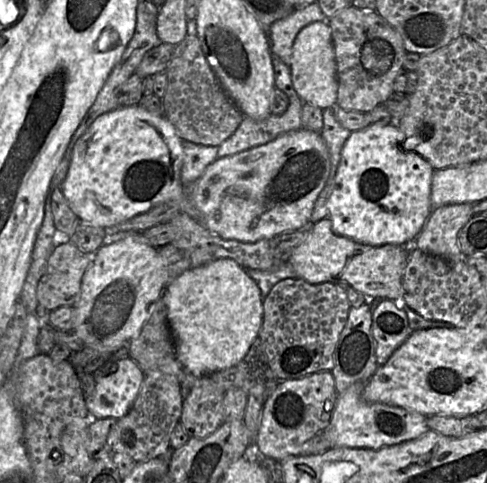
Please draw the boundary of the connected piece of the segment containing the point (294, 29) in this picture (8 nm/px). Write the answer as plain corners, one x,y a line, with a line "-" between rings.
314,2
296,8
286,18
275,21
267,31
273,56
290,66
297,34
310,23
326,20
318,2

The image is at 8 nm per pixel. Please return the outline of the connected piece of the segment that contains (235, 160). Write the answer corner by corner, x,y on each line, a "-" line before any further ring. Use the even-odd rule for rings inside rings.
306,128
283,134
267,144
230,155
217,158
203,172
201,177
190,187
190,198
195,207
201,213
204,225
210,232
225,240
238,240
241,242
257,242
262,239
273,239
281,233
293,232
310,224
310,217
318,195
324,188
330,174
330,157
328,148
321,136
321,133

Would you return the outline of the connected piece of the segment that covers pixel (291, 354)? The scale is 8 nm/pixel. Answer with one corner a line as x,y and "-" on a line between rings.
287,278
278,282
264,298
263,322
258,335
275,377
282,381
331,371
350,308
347,293
339,284
311,284
301,278

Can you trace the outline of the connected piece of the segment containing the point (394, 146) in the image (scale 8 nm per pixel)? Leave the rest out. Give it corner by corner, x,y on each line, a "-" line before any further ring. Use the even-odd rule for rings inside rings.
373,124
351,132
341,151
335,184
328,198
333,232
370,246
413,243
423,230
431,207
435,169
405,147
405,134
393,124

